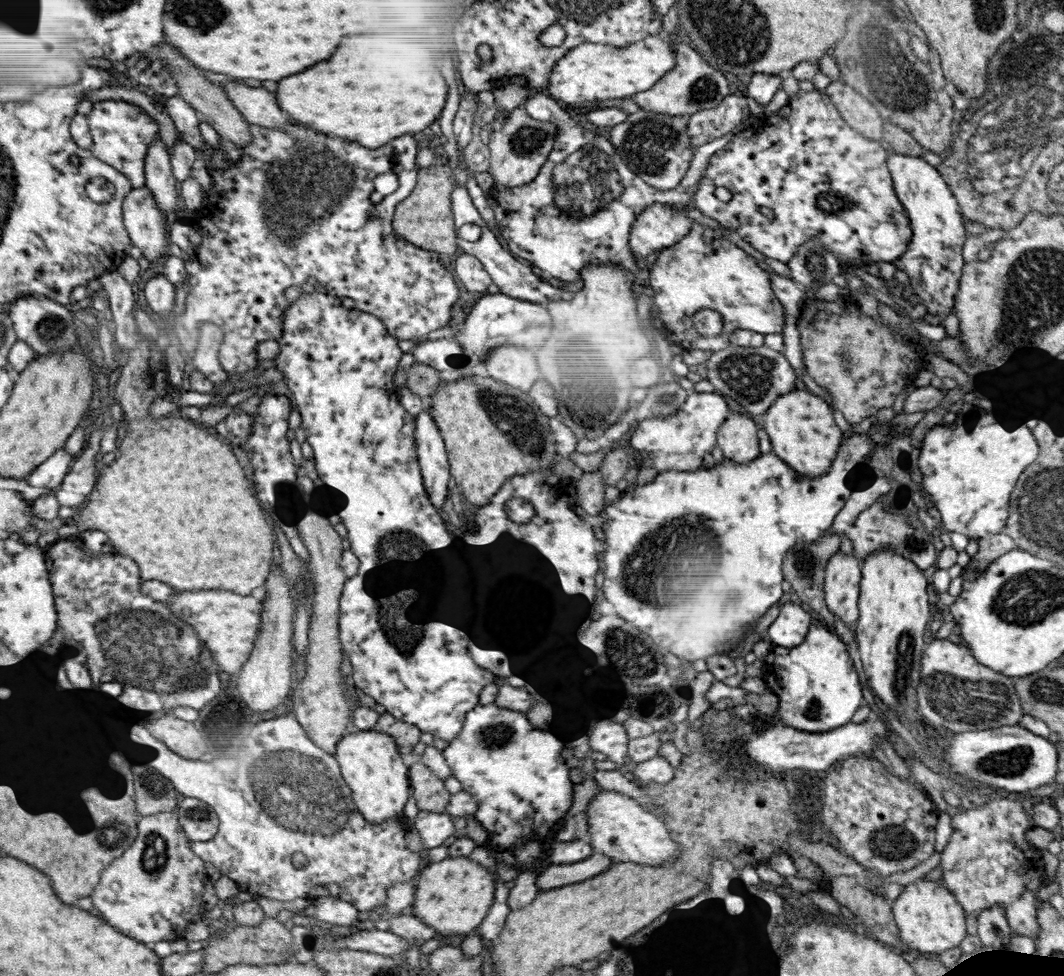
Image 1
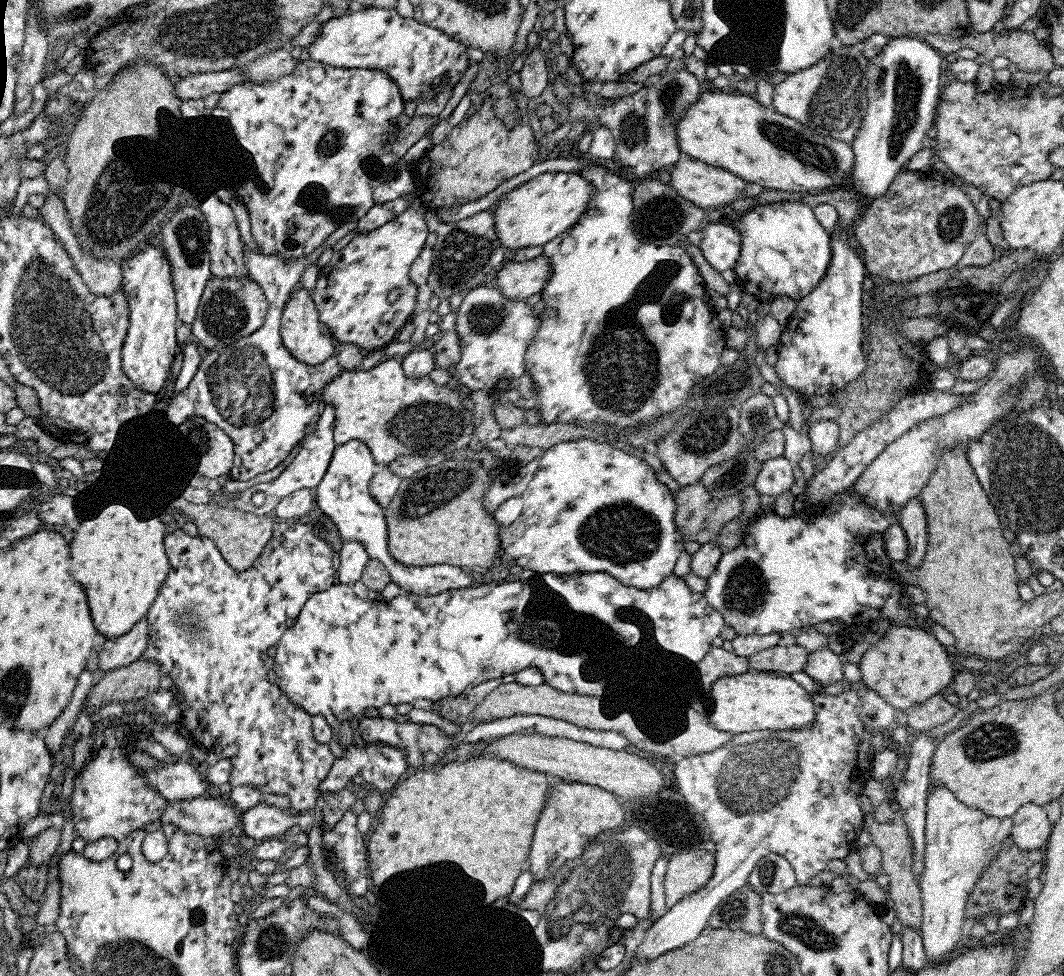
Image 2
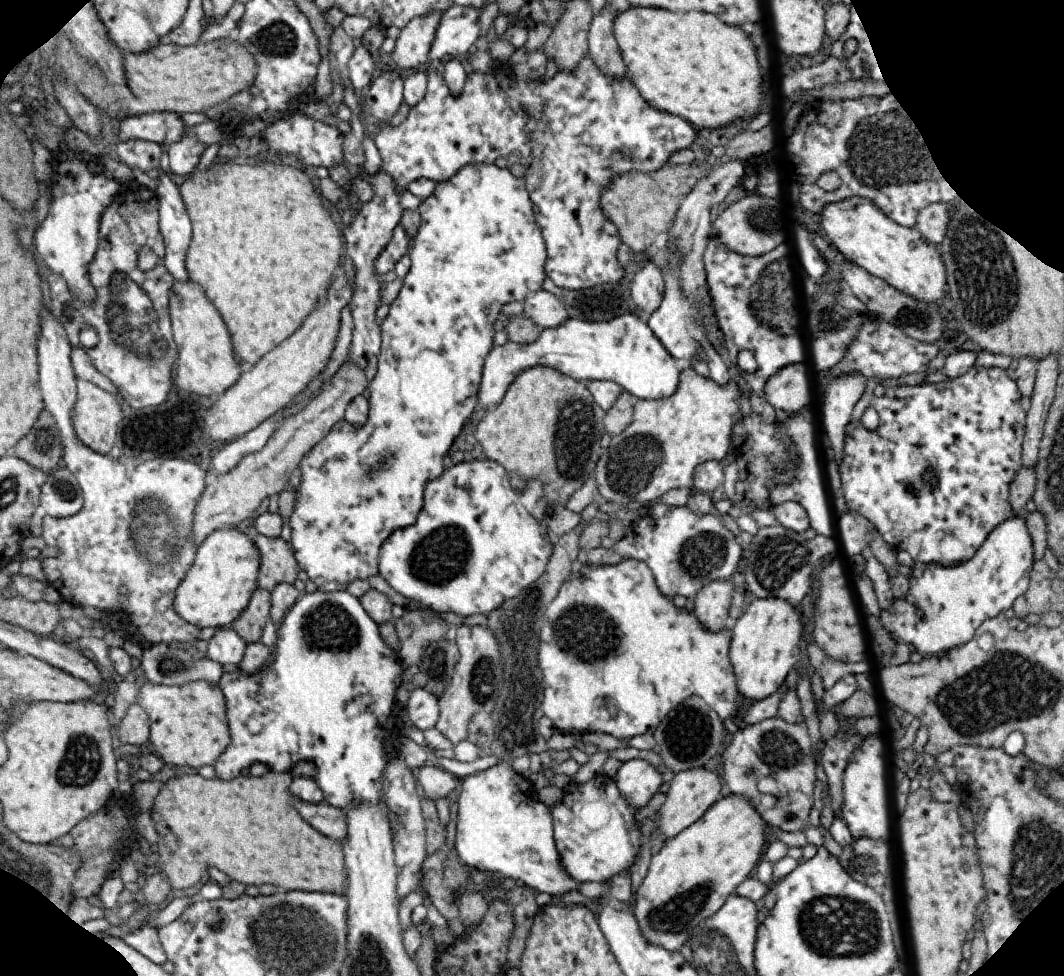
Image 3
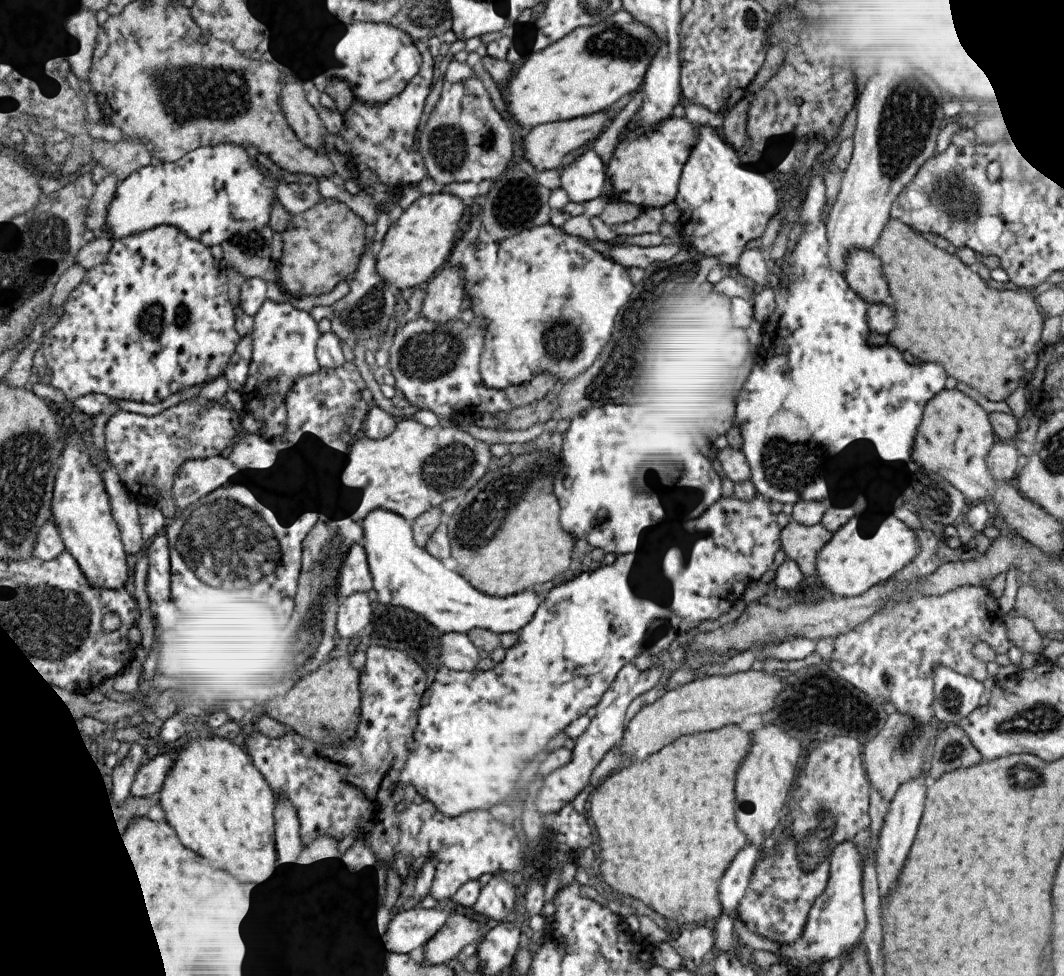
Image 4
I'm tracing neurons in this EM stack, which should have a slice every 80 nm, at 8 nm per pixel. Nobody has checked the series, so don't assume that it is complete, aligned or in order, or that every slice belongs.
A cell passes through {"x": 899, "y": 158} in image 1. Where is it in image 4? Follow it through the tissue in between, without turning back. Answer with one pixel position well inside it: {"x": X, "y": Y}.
{"x": 213, "y": 194}

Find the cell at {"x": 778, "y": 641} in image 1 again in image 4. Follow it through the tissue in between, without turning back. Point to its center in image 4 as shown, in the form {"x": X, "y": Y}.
{"x": 584, "y": 180}

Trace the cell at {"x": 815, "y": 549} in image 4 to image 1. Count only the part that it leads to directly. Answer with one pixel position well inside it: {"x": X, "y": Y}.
{"x": 407, "y": 736}

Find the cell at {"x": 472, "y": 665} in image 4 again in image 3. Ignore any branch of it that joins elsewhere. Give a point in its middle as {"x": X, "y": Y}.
{"x": 542, "y": 307}

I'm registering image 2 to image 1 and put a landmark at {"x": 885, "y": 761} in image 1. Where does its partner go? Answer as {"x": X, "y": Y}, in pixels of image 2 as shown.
{"x": 873, "y": 202}

